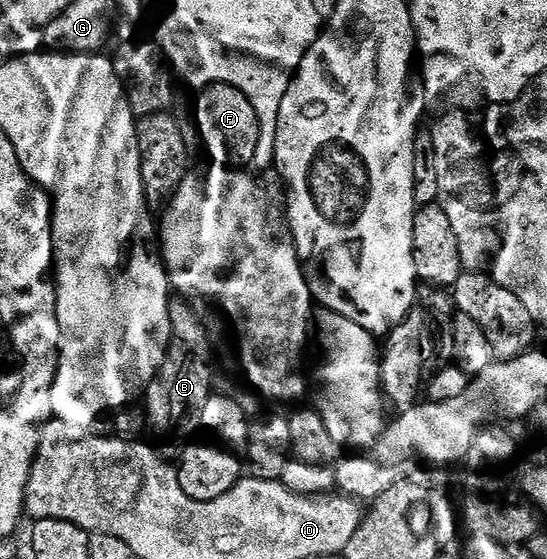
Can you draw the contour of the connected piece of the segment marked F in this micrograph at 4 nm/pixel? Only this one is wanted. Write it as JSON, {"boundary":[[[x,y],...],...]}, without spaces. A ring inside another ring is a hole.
{"boundary":[[[212,82],[203,90],[206,91],[202,95],[197,95],[194,115],[198,121],[200,146],[206,149],[207,156],[211,158],[209,161],[231,168],[242,168],[253,163],[256,144],[260,140],[260,124],[256,108],[252,108],[248,96],[227,82]]]}

